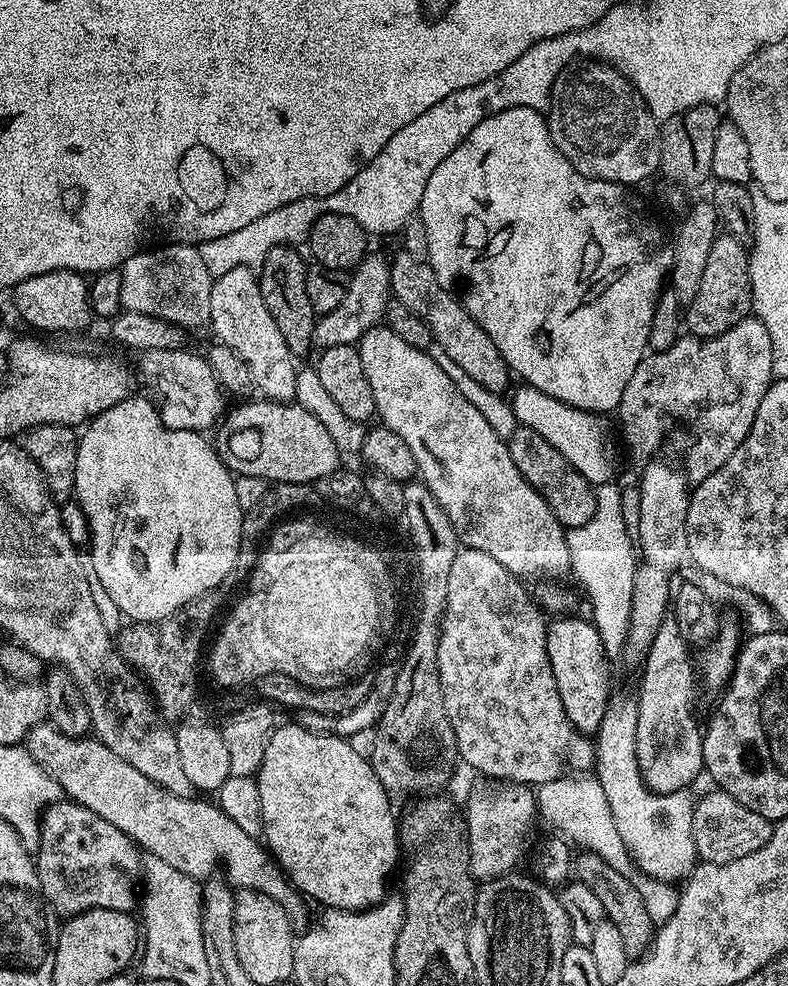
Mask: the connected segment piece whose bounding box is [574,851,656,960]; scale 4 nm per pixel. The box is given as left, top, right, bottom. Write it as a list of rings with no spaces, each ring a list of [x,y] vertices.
[[[585,851],[579,853],[575,859],[574,874],[602,902],[605,917],[618,928],[624,952],[628,958],[630,960],[641,959],[652,944],[656,925],[646,911],[646,904],[635,881],[629,876],[619,874],[618,870],[615,870],[614,866],[610,866],[600,855]]]

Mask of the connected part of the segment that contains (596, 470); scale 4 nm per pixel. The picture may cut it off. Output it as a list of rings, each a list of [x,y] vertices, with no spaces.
[[[520,386],[520,389],[514,392],[511,393],[510,403],[519,427],[534,430],[534,434],[546,438],[546,442],[550,442],[550,446],[554,446],[554,450],[558,450],[558,454],[562,454],[562,458],[566,458],[566,462],[570,462],[570,466],[574,466],[574,470],[578,470],[578,474],[585,476],[592,485],[611,484],[617,479],[616,444],[618,448],[618,440],[617,437],[616,440],[612,437],[612,428],[604,421],[607,419],[603,415],[575,408],[566,402],[558,402],[558,398],[550,398],[550,394],[537,388]]]

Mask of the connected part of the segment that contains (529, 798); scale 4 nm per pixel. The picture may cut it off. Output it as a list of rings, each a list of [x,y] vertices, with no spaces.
[[[512,784],[511,786],[492,786],[476,792],[468,800],[468,816],[466,812],[466,835],[468,838],[468,853],[472,874],[477,881],[487,882],[498,876],[509,875],[512,868],[524,856],[524,843],[532,832],[532,823],[538,820],[536,794],[529,785]]]

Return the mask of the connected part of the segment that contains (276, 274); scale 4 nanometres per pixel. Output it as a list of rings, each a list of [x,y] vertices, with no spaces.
[[[292,246],[272,248],[266,254],[264,263],[258,269],[258,279],[262,298],[266,302],[266,310],[274,314],[274,322],[278,322],[278,330],[282,330],[282,338],[286,338],[286,346],[290,346],[293,357],[301,358],[313,347],[312,335],[316,329],[318,313],[310,306],[310,298],[306,294],[306,278],[309,265],[299,256]]]

